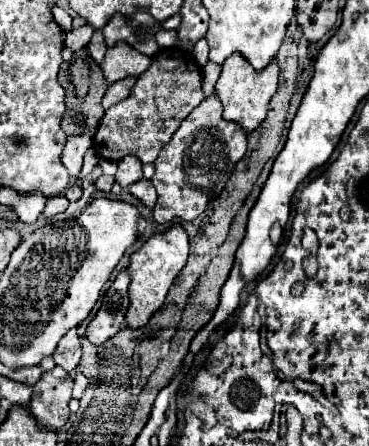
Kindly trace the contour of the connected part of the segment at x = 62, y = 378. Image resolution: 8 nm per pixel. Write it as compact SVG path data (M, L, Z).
M60 366L44 372L42 378L32 386L32 400L28 404L30 414L38 420L42 428L60 430L68 416L68 402L72 398L72 378Z

